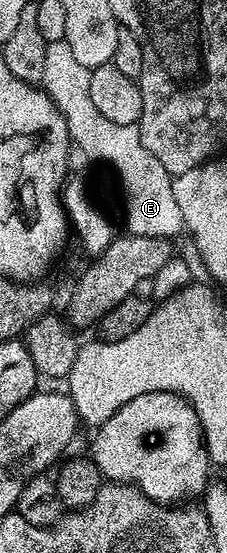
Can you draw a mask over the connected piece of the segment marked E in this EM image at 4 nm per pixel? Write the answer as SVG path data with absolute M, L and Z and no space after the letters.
M67 39L48 43L45 59L45 71L41 87L51 97L53 103L62 112L67 120L69 139L90 158L102 160L110 164L120 182L122 194L124 196L124 216L126 218L127 231L138 236L150 236L151 238L175 239L175 235L183 233L183 222L179 211L178 202L174 199L173 177L166 172L166 168L149 151L142 142L139 125L116 124L99 112L94 105L94 100L90 95L90 76L92 75L91 67L79 63L71 51Z

